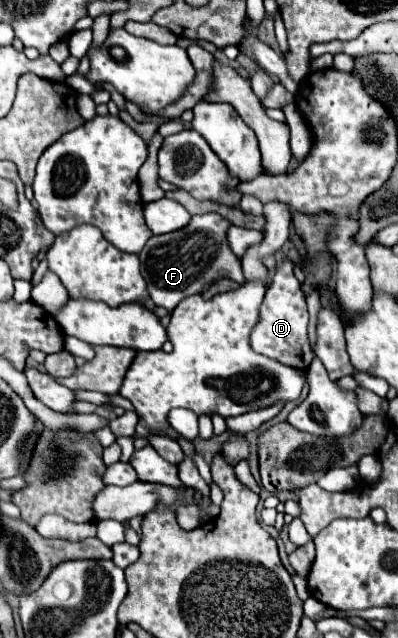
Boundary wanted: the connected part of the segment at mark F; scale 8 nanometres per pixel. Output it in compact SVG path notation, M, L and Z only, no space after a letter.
M220 213L192 215L186 227L164 235L152 235L148 239L148 245L140 253L140 263L150 297L158 307L172 311L184 297L200 293L208 281L216 281L220 277L244 281L240 259L232 253L228 245L226 231L230 225L232 223L220 217Z

